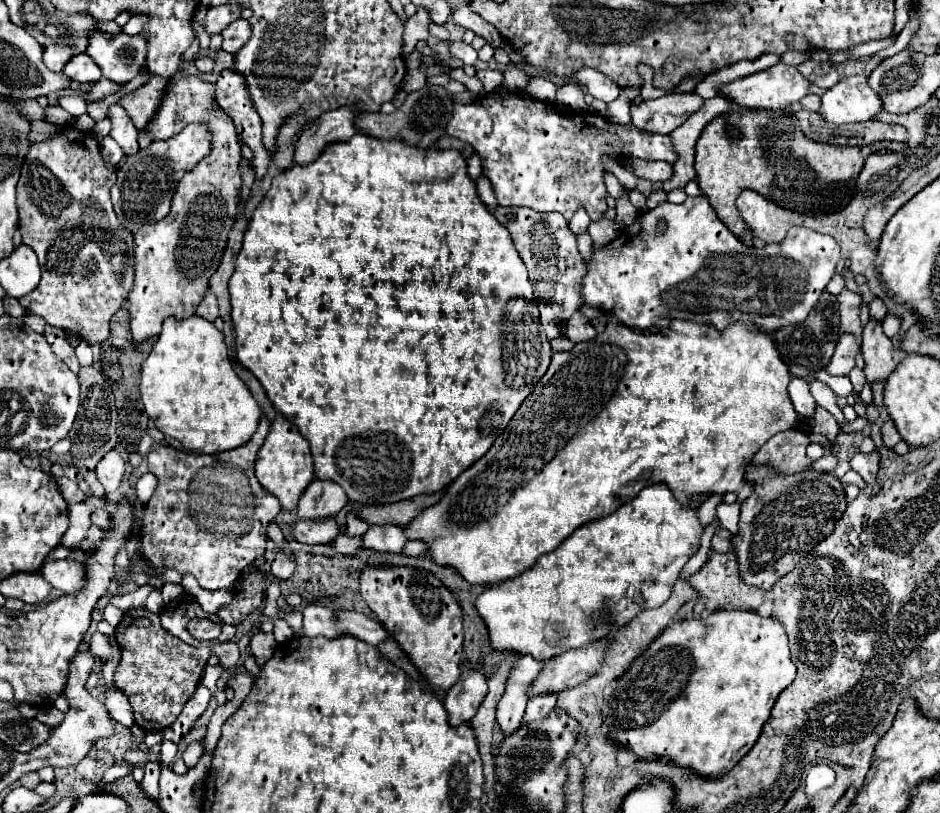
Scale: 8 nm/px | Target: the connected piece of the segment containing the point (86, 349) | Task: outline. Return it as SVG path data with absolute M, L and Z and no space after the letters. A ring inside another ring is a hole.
M81 342L77 346L77 358L79 358L79 364L93 364L93 350L87 342Z

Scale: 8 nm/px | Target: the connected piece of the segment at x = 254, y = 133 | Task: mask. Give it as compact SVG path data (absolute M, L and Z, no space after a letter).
M225 68L219 78L217 78L217 104L231 116L241 140L253 150L253 160L251 160L251 168L255 172L255 180L261 182L267 174L267 168L269 168L269 162L271 162L271 154L265 150L263 146L263 136L261 136L261 130L263 130L263 122L261 122L261 116L257 114L257 108L251 100L251 94L249 94L249 88L245 84L245 76L241 76L239 72L235 72L235 68Z

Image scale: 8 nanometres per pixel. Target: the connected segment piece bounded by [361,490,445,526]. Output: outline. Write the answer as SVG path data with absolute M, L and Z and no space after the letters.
M445 490L437 494L421 494L415 498L407 498L405 502L395 502L395 504L381 504L381 506L365 506L361 508L361 518L367 520L369 524L399 524L405 526L409 524L415 516L419 516L423 510L433 506L437 500L445 496Z

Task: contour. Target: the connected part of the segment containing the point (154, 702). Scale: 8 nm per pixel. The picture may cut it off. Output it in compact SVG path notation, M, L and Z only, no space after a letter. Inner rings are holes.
M133 608L123 614L115 632L121 648L121 662L115 672L115 686L123 690L133 706L135 724L145 732L161 732L175 722L183 704L193 696L201 674L211 656L217 656L223 666L237 666L241 652L235 642L221 642L215 648L195 648L171 636L159 622L159 614L147 608Z

